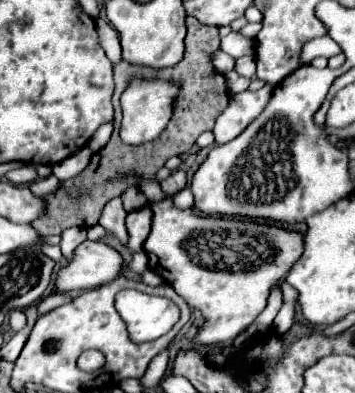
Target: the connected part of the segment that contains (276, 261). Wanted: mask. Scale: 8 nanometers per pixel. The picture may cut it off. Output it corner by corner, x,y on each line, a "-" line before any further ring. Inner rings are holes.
164,197
150,207
154,211
154,219
152,231
144,243
148,267
160,273
192,309
198,309
202,313
204,325
196,337
198,345
226,343
244,333
264,311
270,289
286,277
286,273
304,251
304,235
284,229
278,223
254,221
244,217
200,217
194,209
178,209
172,197

